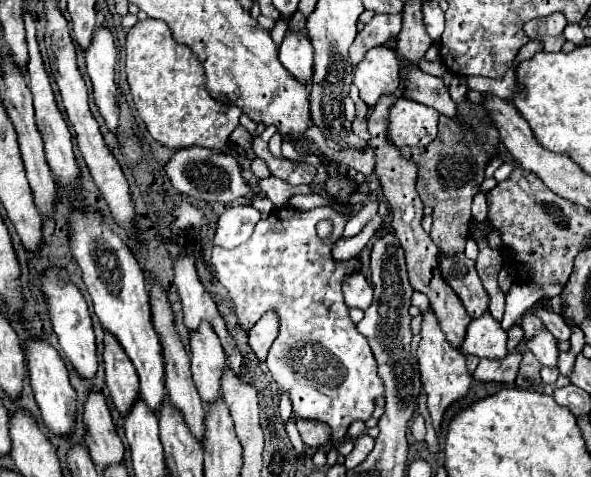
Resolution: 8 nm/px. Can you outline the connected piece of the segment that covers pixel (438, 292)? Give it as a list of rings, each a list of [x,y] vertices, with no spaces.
[[[400,79],[398,89],[392,95],[382,95],[382,99],[376,103],[376,107],[372,109],[372,113],[368,117],[368,131],[372,135],[370,145],[376,151],[376,171],[374,173],[380,179],[382,193],[384,193],[388,205],[390,205],[392,229],[394,229],[396,237],[400,239],[400,245],[402,245],[402,249],[406,253],[410,285],[414,287],[414,291],[420,291],[420,293],[424,293],[430,299],[430,309],[438,317],[440,329],[446,335],[446,341],[452,347],[460,349],[462,343],[464,343],[464,337],[466,337],[468,323],[472,321],[472,317],[462,307],[462,301],[458,299],[458,295],[454,295],[450,285],[442,279],[442,275],[438,271],[438,247],[434,247],[434,241],[430,239],[430,235],[420,225],[420,221],[422,221],[422,207],[424,205],[422,205],[420,195],[416,191],[418,167],[416,167],[416,163],[412,163],[406,157],[402,157],[400,149],[388,139],[388,111],[398,101],[398,97],[402,95],[404,89],[406,89],[406,85]]]

